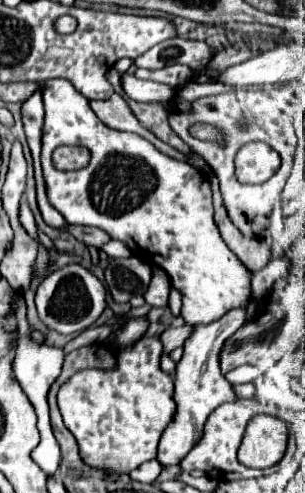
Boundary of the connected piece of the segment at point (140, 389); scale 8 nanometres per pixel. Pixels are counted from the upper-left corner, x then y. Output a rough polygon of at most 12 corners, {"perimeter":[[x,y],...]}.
{"perimeter":[[162,343],[58,391],[82,461],[124,475],[156,459],[174,421]]}

